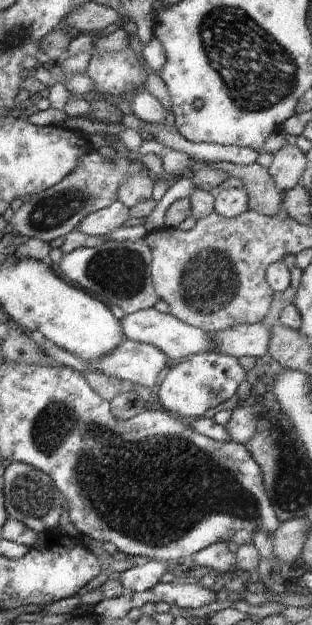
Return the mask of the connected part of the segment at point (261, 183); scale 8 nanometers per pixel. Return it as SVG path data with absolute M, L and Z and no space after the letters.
M225 161L218 162L214 166L219 172L225 171L231 181L241 182L248 196L247 209L265 216L273 216L273 213L281 208L282 194L275 188L266 168L257 163L240 167Z

